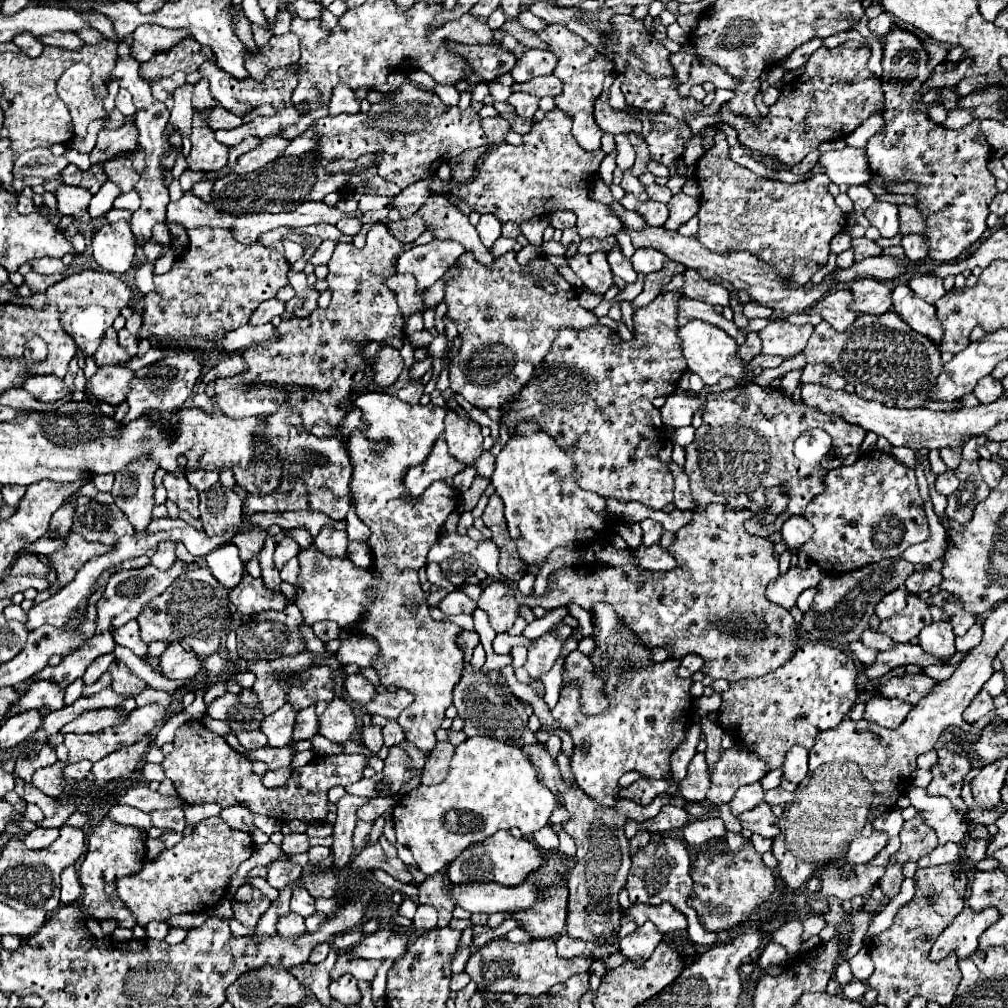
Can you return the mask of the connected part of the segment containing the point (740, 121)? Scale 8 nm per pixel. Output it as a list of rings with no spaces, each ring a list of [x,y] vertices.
[[[846,41],[834,49],[820,47],[810,55],[804,73],[782,87],[778,101],[770,107],[768,115],[760,119],[760,123],[746,115],[734,115],[728,109],[728,103],[720,105],[716,117],[738,131],[744,147],[770,155],[784,165],[798,165],[820,143],[844,139],[870,115],[886,111],[880,77],[868,71],[868,59],[870,47],[860,41]]]

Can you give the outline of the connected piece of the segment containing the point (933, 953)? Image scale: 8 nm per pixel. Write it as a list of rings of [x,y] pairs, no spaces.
[[[968,907],[948,925],[936,943],[930,949],[928,959],[932,963],[938,963],[946,959],[950,953],[956,957],[970,957],[978,949],[978,937],[998,919],[998,911],[994,907],[988,907],[986,911],[974,913]]]

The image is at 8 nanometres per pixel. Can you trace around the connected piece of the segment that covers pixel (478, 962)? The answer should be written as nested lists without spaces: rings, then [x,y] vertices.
[[[494,939],[484,947],[476,949],[468,963],[466,973],[478,985],[482,993],[526,993],[526,995],[542,995],[556,983],[566,981],[568,977],[588,971],[592,959],[588,957],[574,957],[562,959],[556,955],[556,945],[552,939],[532,939],[528,943],[510,943],[508,939]]]

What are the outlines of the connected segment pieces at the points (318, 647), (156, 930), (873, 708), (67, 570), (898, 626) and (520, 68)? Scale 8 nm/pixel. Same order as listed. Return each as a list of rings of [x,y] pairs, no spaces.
[[[304,625],[304,627],[302,627],[302,633],[306,633],[306,647],[308,647],[310,651],[314,651],[316,655],[322,655],[322,651],[324,651],[324,643],[312,633],[312,629],[310,629],[308,625]]]
[[[148,923],[146,925],[146,933],[150,939],[162,941],[168,935],[168,925],[166,923]]]
[[[874,695],[868,699],[866,709],[864,709],[864,719],[878,723],[880,727],[896,729],[904,717],[908,715],[912,707],[908,703],[902,703],[900,699],[888,699],[882,695]]]
[[[74,533],[66,535],[66,543],[68,543],[66,549],[48,555],[50,561],[54,563],[58,579],[64,585],[68,585],[74,579],[74,575],[78,573],[78,569],[86,561],[90,561],[92,557],[98,557],[98,555],[104,555],[106,551],[110,551],[110,547],[106,547],[106,545],[90,543],[90,541],[82,539],[80,535],[74,535]]]
[[[908,595],[906,609],[890,617],[888,621],[880,621],[880,631],[890,635],[898,643],[908,643],[930,623],[932,617],[926,603],[916,595]]]
[[[530,49],[526,51],[512,69],[512,77],[516,83],[526,83],[538,75],[550,75],[556,67],[556,57],[552,51],[542,49]]]

